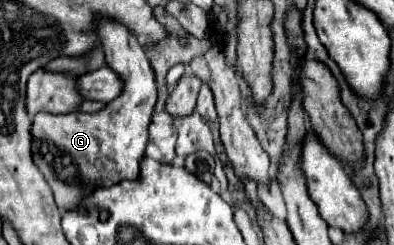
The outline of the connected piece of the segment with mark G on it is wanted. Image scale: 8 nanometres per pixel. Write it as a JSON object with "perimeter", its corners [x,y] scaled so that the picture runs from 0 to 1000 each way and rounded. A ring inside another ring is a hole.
{"perimeter":[[[256,78],[241,102],[266,249],[287,290],[302,290],[317,371],[246,461],[195,453],[135,469],[104,453],[79,502],[79,567],[94,584],[79,592],[84,665],[129,755],[150,853],[185,853],[185,837],[221,796],[211,788],[221,780],[221,755],[226,780],[236,780],[251,739],[261,739],[261,755],[287,755],[307,731],[343,731],[353,714],[353,657],[373,592],[373,518],[398,412],[393,306],[348,143],[287,78]],[[241,657],[256,657],[261,690],[246,690]]]}

